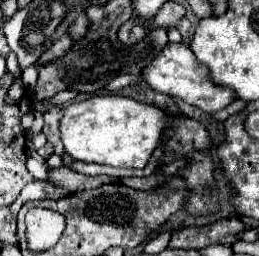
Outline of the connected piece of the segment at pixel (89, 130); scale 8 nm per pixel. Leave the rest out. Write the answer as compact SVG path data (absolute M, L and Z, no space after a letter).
M100 94L68 106L60 120L64 150L80 162L106 164L114 168L144 168L160 144L166 124L166 112L150 102L128 96Z

